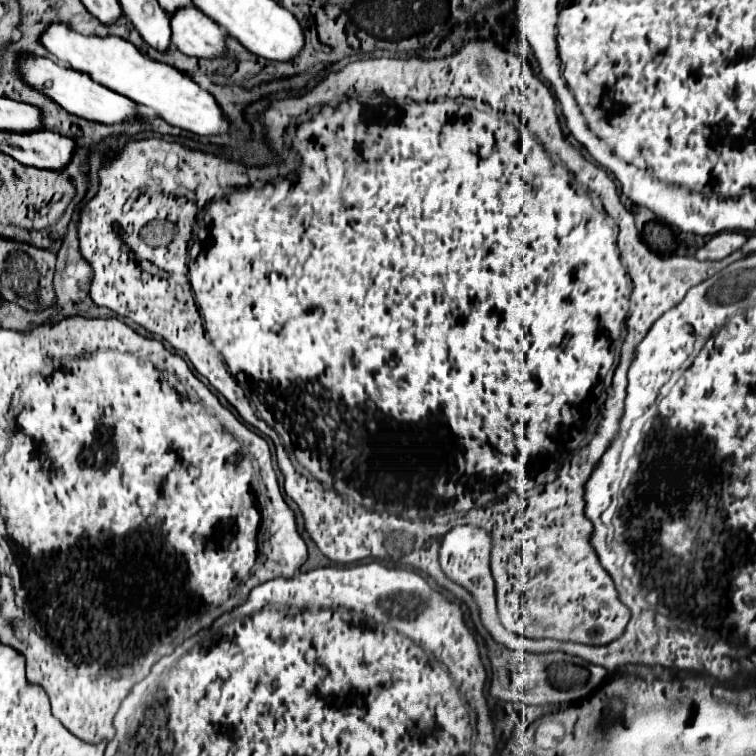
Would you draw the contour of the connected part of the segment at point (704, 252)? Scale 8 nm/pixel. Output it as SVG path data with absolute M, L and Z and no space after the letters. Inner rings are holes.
M721 232L713 236L703 248L699 248L695 252L695 258L697 260L721 260L729 256L731 252L739 250L739 246L743 246L745 240L747 238L741 232Z

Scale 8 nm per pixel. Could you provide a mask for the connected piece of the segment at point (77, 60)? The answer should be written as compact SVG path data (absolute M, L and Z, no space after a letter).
M55 22L47 26L39 40L53 58L69 64L69 68L73 70L83 70L85 74L91 74L95 82L107 86L109 90L115 90L117 94L123 94L129 100L151 108L171 126L179 126L199 136L225 134L233 130L225 114L219 110L219 104L207 90L197 86L177 68L145 58L129 40L121 36L87 36L73 30L69 24Z

